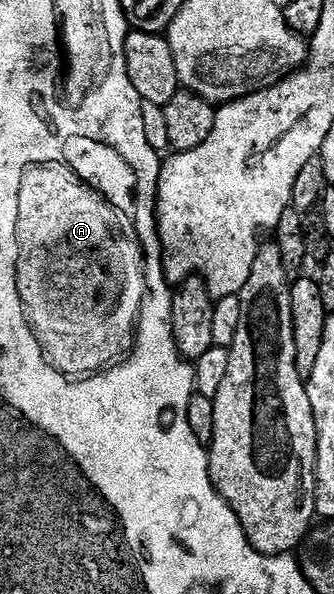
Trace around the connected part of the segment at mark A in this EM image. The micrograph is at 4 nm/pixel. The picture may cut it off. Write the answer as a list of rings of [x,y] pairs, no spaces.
[[[45,162],[25,171],[18,190],[16,237],[20,242],[20,292],[24,292],[24,304],[28,304],[28,316],[32,316],[36,332],[44,340],[48,363],[69,378],[87,378],[127,357],[136,339],[140,309],[146,299],[144,256],[130,237],[116,233],[115,226],[108,221],[107,207],[91,183],[64,162]]]

